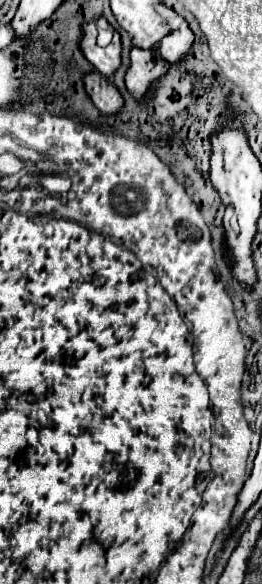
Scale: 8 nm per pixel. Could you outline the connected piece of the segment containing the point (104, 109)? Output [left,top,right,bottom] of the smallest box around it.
[85,72,125,116]

